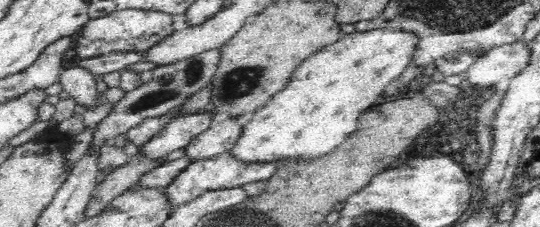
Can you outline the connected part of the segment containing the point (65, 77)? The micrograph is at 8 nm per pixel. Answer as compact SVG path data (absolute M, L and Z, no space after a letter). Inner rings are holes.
M77 62L62 70L58 82L63 85L63 90L71 94L77 104L87 109L95 108L101 102L98 101L101 92L96 87L96 76Z

